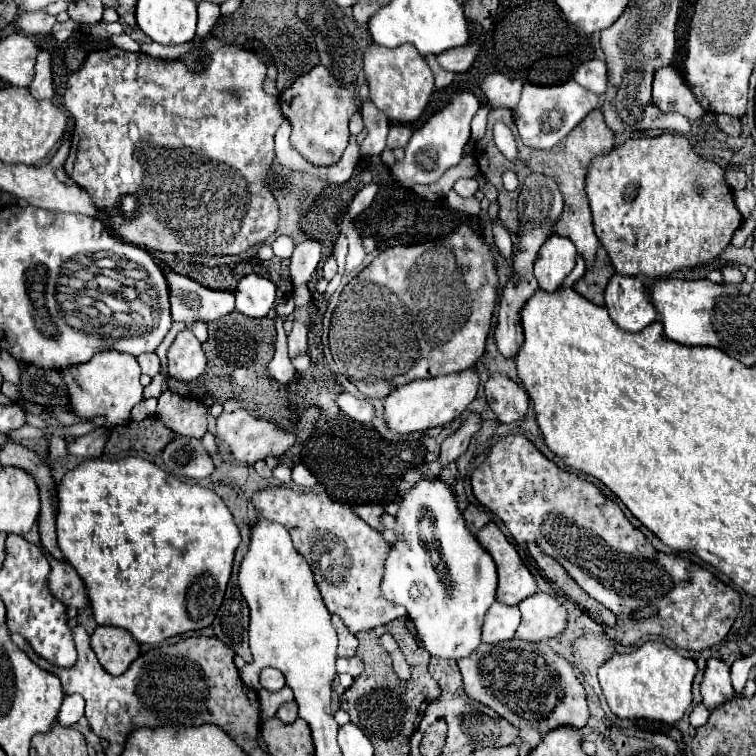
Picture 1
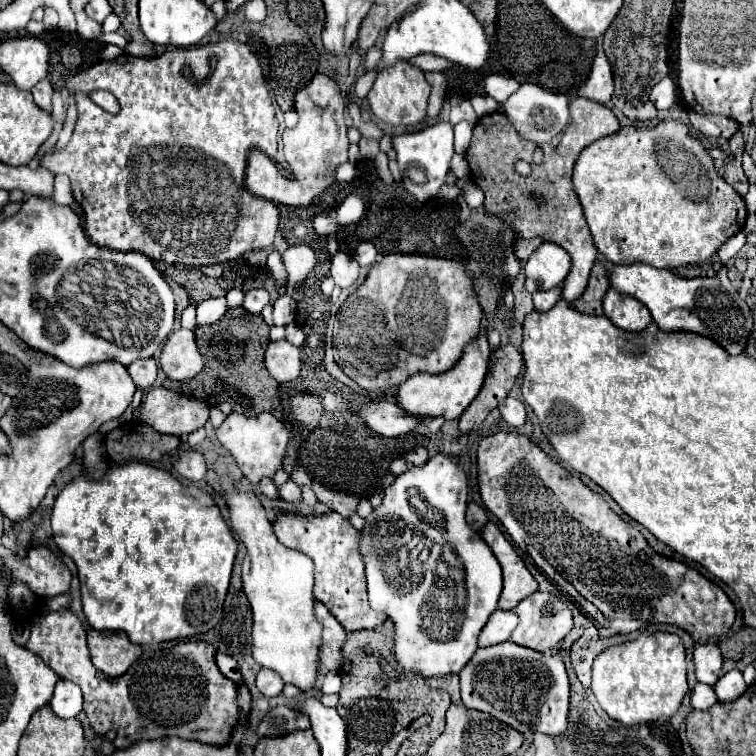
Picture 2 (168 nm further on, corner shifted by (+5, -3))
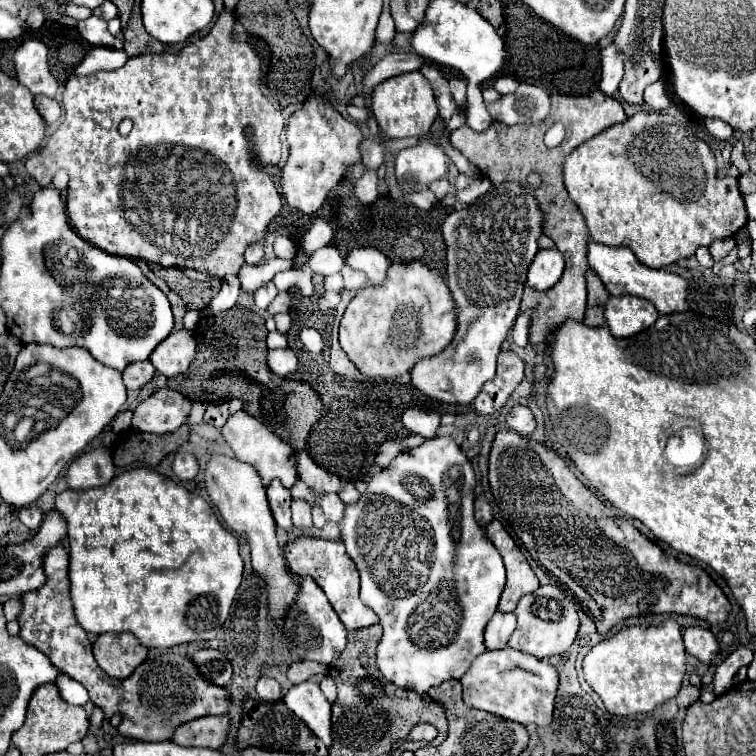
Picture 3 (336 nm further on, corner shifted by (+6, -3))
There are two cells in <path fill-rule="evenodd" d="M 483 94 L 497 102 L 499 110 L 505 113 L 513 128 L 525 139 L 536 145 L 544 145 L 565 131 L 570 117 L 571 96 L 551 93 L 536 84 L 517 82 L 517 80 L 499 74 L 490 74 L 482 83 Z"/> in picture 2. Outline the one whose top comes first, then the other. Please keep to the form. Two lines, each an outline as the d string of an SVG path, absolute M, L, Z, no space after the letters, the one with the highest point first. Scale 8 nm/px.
M490 74L484 78L482 83L483 94L490 97L497 102L498 107L503 107L506 100L521 87L520 82L517 80L499 74Z
M523 83L499 110L505 113L513 128L525 141L540 146L553 141L565 131L570 117L570 99L570 95L551 93L536 84Z

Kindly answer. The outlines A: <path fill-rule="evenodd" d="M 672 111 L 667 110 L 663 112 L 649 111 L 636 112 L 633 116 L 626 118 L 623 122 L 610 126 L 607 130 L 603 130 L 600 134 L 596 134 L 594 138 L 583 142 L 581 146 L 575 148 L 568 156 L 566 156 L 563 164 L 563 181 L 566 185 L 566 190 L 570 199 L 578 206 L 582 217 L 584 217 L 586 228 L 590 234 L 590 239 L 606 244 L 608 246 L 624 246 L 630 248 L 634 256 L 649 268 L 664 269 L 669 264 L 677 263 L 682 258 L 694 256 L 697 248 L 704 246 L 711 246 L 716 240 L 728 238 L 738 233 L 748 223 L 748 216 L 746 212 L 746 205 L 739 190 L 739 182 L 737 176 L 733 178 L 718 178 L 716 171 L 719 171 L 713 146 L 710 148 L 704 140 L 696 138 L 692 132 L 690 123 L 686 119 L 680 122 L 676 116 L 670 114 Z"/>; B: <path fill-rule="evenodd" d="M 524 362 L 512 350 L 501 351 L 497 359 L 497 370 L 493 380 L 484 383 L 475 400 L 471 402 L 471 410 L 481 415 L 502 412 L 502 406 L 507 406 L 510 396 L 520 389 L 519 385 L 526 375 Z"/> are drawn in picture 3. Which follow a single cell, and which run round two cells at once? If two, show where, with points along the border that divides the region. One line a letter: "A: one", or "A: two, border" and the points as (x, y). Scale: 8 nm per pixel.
A: one
B: one

